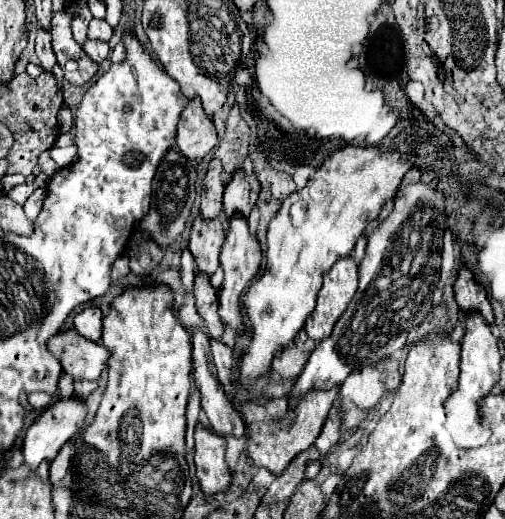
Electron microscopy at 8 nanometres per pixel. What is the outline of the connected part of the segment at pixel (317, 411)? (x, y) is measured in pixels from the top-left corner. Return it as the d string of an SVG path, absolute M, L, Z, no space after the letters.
M339 387L315 395L307 395L299 403L299 407L291 413L288 411L286 398L270 400L266 405L255 405L255 403L243 405L243 419L249 427L247 449L249 449L249 457L253 459L253 465L267 467L273 475L279 475L295 455L299 455L301 451L309 449L315 443L337 395L339 395Z

